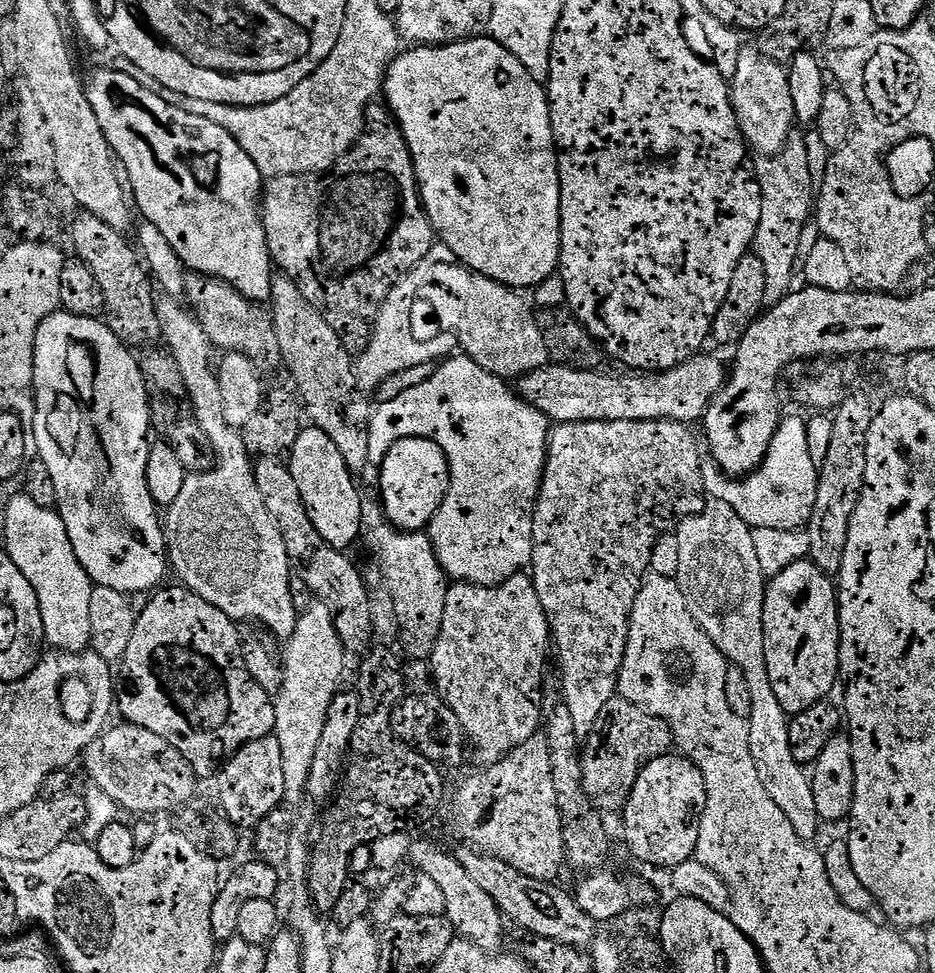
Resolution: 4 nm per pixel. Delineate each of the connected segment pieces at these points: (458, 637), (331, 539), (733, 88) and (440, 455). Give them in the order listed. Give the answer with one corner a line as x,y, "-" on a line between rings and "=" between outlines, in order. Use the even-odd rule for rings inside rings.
520,573
516,575
512,579
508,579
507,582
500,584
498,587
479,587
477,584
454,584
451,585
448,589
448,598
446,604
446,610
443,612
443,624
440,627
440,634
439,638
436,640
435,650
432,652
430,657
430,665
432,664
432,670
434,672
435,680
440,684
439,691
442,693
442,697
449,705
451,710
458,716
458,720
460,720
464,730
466,732
468,740
471,742
471,745
478,750
478,758
483,763
485,767
492,767
493,764
497,764
498,761
503,760
505,756
508,756
509,753
513,752
513,750
517,749
518,746
524,745
532,736
537,735
539,730
541,729
543,720
544,720
544,713
542,714
542,698
540,696
540,692
542,690
542,684
544,682
544,668
546,666
546,656
548,654
548,648
550,652
550,647
552,644
551,639
551,628
549,626
548,615
545,614
545,608
542,606
542,602
540,597
538,597
537,588
534,587
531,577
526,575
525,573
=
311,426
298,434
299,444
297,444
295,472
298,481
298,490
302,494
302,502
306,502
306,510
309,512
310,521
314,524
325,542
336,548
338,551
347,553
348,547
360,536
360,531
364,528
364,500
360,497
360,488
356,485
353,469
348,467
347,458
330,434
317,426
=
741,47
737,55
737,69
730,77
730,95
744,143
757,157
776,156
793,139
792,127
797,127
798,121
785,65
771,60
756,48
=
422,437
397,442
382,461
380,488
384,491
387,523
402,532
420,532
438,514
452,485
452,465
442,446

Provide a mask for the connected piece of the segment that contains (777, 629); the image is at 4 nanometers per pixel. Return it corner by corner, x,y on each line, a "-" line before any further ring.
799,560
794,562
794,566
786,566
782,574
771,577
767,581
764,590
764,637
766,638
766,670
770,674
770,686
774,686
774,695
777,696
782,710
790,718
810,710
810,706
827,701
828,696
835,686
836,680
840,676
840,601
838,599
838,588
833,577
824,573
811,560

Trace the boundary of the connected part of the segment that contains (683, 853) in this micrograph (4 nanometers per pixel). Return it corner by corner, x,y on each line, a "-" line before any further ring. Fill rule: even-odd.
683,754
659,756
638,774
638,782
622,809
629,850
644,864
673,870
695,857
700,819
705,810
706,782
702,770

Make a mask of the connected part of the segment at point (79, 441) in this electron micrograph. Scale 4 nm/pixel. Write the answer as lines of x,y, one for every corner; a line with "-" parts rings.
57,310
51,312
45,318
42,326
38,326
36,345
34,346
34,382
32,383
32,391
36,398
34,431
36,433
38,456
44,467
50,470
50,478
54,478
58,511
60,517
66,522
66,530
70,534
70,542
74,546
74,554
78,554
78,562
82,562
82,566
86,570
88,577
92,579
93,585
109,588
110,590
118,590
125,594
148,591
148,593
151,593
165,583
164,575
169,575
170,572
166,528
162,523
161,513
158,511
158,505
151,496
150,486
148,485
148,459
151,457
153,446
153,441
151,439
148,440
148,435
152,432
154,419
149,404
147,382
143,380
141,361
137,357
132,357
131,350
133,351
125,341
109,330
107,323
103,319
91,316
76,316
73,312

